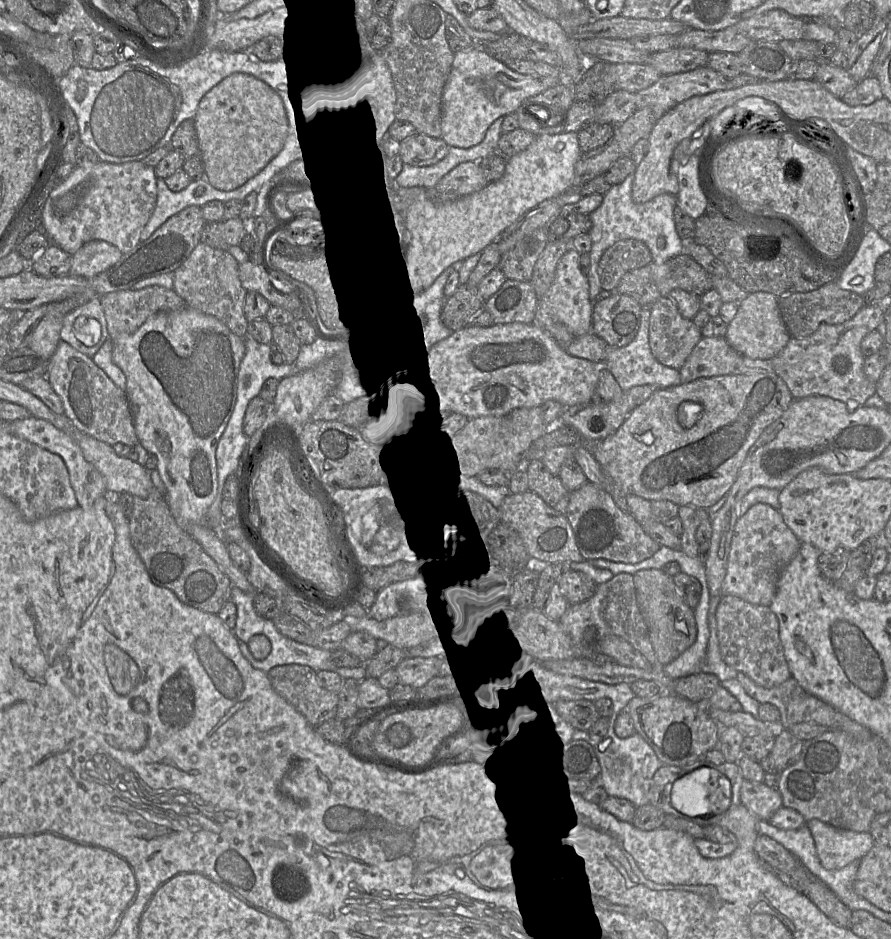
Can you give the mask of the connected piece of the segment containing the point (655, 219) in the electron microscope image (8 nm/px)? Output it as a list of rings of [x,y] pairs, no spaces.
[[[634,173],[603,195],[602,204],[589,214],[592,227],[589,235],[592,241],[590,255],[590,269],[588,272],[589,296],[592,302],[604,295],[602,290],[598,267],[600,259],[607,248],[619,240],[636,239],[644,242],[650,249],[653,262],[662,264],[670,258],[680,255],[685,251],[685,242],[679,237],[674,220],[674,209],[677,197],[663,193],[645,203],[635,203],[632,199],[632,185]]]

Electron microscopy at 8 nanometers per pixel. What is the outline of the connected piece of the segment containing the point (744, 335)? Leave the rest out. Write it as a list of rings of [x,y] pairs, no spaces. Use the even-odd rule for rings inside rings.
[[[753,292],[739,304],[735,317],[728,323],[725,339],[737,352],[751,359],[772,359],[791,339],[782,318],[778,297],[769,292]]]

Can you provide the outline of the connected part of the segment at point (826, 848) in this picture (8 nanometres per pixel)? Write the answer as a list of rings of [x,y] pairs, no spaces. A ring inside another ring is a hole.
[[[818,819],[806,822],[816,847],[821,865],[837,870],[862,858],[874,845],[869,832],[855,832],[833,827]]]

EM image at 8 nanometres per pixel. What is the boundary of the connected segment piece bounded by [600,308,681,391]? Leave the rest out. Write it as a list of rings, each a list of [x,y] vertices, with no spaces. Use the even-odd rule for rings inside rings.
[[[648,308],[641,309],[641,323],[634,340],[624,347],[606,346],[606,356],[601,367],[607,368],[623,391],[634,386],[653,385],[657,389],[668,388],[681,384],[681,375],[678,369],[662,365],[652,355],[649,344],[649,327],[651,311]]]

